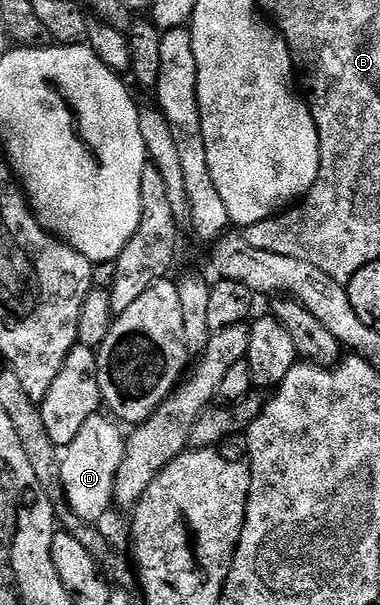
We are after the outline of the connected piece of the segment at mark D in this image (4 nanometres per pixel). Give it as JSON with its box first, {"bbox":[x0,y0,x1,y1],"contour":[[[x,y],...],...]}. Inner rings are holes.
{"bbox":[62,414,126,524],"contour":[[[97,414],[89,418],[62,455],[62,486],[73,512],[90,524],[100,523],[109,506],[112,507],[117,470],[124,458],[126,439],[110,417]]]}

